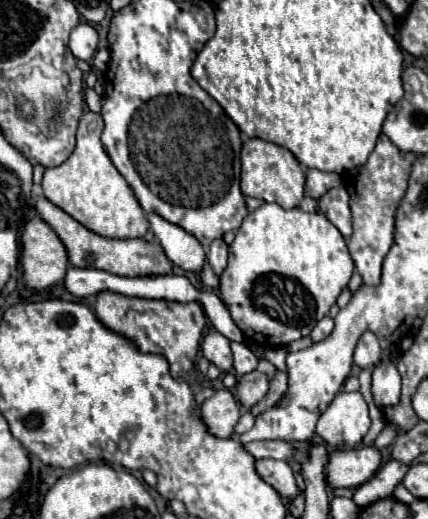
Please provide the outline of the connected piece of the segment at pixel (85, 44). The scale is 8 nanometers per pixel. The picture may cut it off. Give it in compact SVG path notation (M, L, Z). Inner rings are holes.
M80 23L78 27L72 29L68 47L70 47L70 51L74 53L76 59L90 61L94 57L94 53L96 53L96 47L98 47L96 29L92 25L88 25L88 23Z

